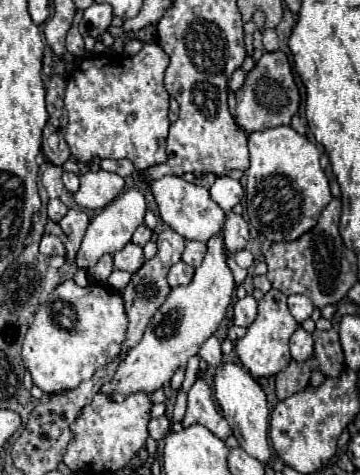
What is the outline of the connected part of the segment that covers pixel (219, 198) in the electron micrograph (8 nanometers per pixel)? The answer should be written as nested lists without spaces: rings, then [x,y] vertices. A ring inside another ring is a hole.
[[[230,176],[216,178],[216,182],[210,188],[210,198],[224,210],[230,212],[244,196],[242,184],[238,180],[232,180]]]

